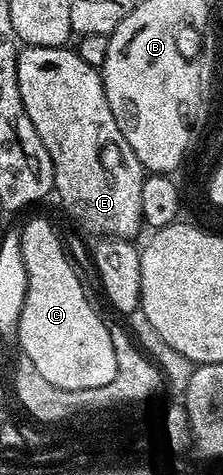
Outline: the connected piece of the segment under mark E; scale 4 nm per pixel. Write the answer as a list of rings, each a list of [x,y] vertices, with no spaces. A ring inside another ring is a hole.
[[[25,45],[17,53],[17,80],[19,97],[23,97],[23,109],[27,109],[27,117],[31,117],[31,125],[35,125],[39,141],[43,141],[51,157],[55,195],[61,198],[62,205],[87,230],[98,231],[101,237],[129,239],[137,230],[142,230],[143,181],[147,172],[139,157],[135,157],[131,145],[127,145],[123,133],[119,133],[119,125],[115,125],[111,105],[107,105],[102,72],[87,65],[87,61],[83,61],[83,57],[79,57],[76,50],[68,46]]]

